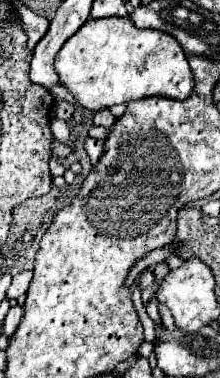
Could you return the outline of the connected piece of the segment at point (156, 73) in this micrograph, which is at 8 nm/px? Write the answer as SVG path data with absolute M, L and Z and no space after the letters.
M129 16L125 18L103 18L93 20L89 18L59 50L55 58L55 70L59 74L59 82L69 88L69 92L77 98L77 102L93 112L109 108L113 104L129 104L143 98L171 98L171 100L187 100L195 88L195 78L187 80L187 54L175 42L171 34L163 34L161 30L139 30L131 22Z

